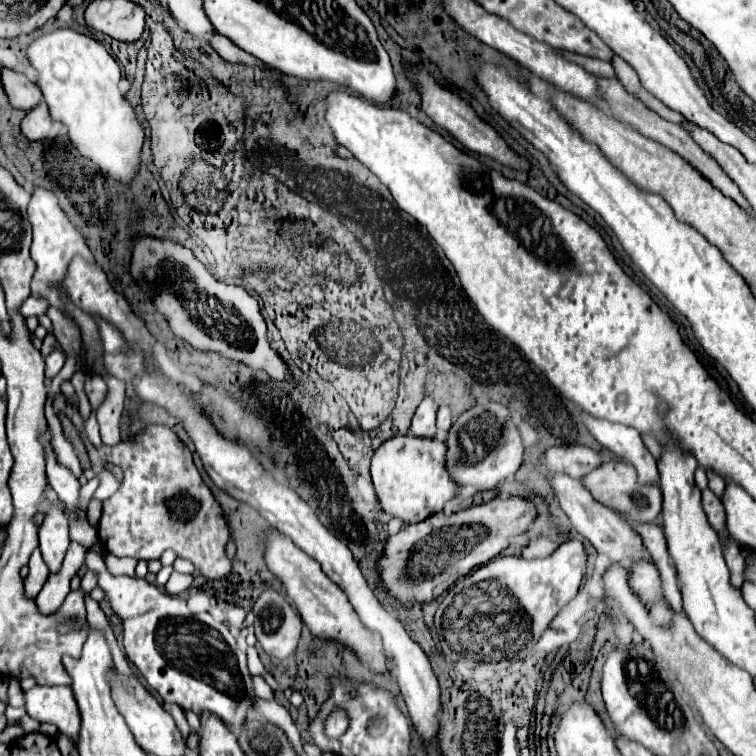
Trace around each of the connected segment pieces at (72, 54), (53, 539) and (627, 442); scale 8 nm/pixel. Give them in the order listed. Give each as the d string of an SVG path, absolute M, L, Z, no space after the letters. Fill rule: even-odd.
M68 28L54 30L36 38L28 48L28 60L38 70L38 86L44 94L44 102L50 106L50 116L68 128L68 138L72 146L112 180L120 184L130 184L140 170L140 152L146 134L144 126L136 118L132 104L122 96L118 88L120 66L116 64L116 60L106 52L106 48L98 40Z
M58 502L46 506L46 518L40 526L40 550L42 558L50 570L50 574L56 574L62 566L66 548L70 544L68 536L68 516L66 510L58 506Z
M584 416L584 424L590 434L610 452L622 456L622 460L630 462L638 472L640 484L658 484L660 472L656 468L654 456L646 450L640 434L630 426L618 426L606 420L594 420L592 416Z

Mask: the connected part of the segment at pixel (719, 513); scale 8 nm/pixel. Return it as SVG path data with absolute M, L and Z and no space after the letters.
M704 490L702 494L702 504L704 504L704 512L712 524L714 530L718 530L718 534L722 536L724 528L726 528L726 516L724 516L724 506L722 502L714 496L712 490Z

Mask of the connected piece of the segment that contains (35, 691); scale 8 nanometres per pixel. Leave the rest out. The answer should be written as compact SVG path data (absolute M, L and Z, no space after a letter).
M34 686L24 694L30 718L54 724L60 734L66 734L74 744L78 742L80 716L74 704L72 688L68 686Z

